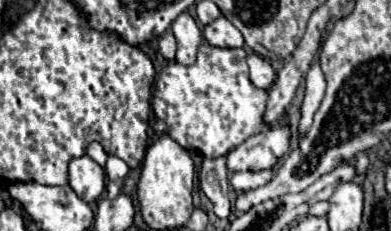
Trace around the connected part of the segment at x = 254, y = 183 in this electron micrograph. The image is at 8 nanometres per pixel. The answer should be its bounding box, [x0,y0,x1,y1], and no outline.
[229,167,275,191]

